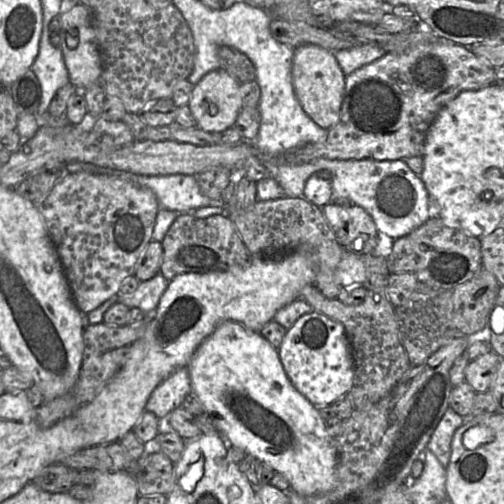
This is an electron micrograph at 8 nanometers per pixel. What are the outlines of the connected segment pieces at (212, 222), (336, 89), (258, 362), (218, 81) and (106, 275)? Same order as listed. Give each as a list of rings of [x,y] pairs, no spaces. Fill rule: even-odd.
[[[181,213],[167,231],[161,244],[163,260],[159,273],[168,281],[179,274],[226,272],[234,266],[247,265],[252,258],[234,223],[225,215],[197,218],[194,213]]]
[[[302,44],[294,48],[292,58],[294,93],[305,113],[323,129],[329,130],[340,118],[345,77],[332,51],[314,44]]]
[[[222,322],[197,348],[189,362],[188,371],[191,382],[191,393],[198,398],[204,407],[204,412],[206,412],[214,420],[220,435],[227,440],[229,444],[236,445],[237,447],[243,449],[246,454],[255,457],[261,463],[269,465],[275,472],[281,473],[289,482],[290,489],[301,495],[311,496],[327,494],[336,488],[338,453],[335,446],[335,439],[328,434],[317,408],[311,404],[289,380],[279,359],[278,349],[274,348],[260,335],[259,332],[251,331],[237,322]]]
[[[223,68],[210,71],[194,85],[187,105],[198,128],[214,133],[233,127],[243,108],[239,85]]]
[[[87,172],[64,174],[37,206],[80,312],[87,314],[119,294],[124,280],[134,275],[139,256],[152,241],[160,207],[146,187]]]

